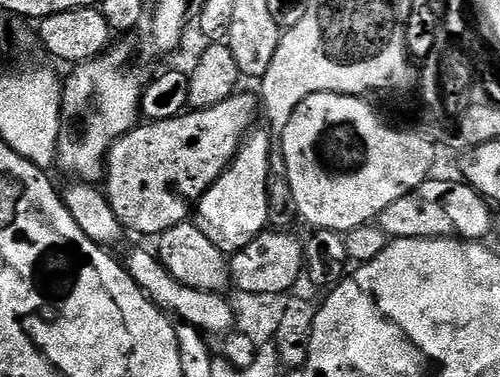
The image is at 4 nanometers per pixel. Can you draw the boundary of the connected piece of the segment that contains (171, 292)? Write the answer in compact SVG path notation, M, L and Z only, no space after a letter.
M133 248L123 256L123 263L129 271L129 277L145 291L145 295L161 309L162 313L172 314L180 323L200 329L210 337L221 338L225 333L234 331L235 319L232 306L222 293L204 292L195 290L191 286L183 286L183 282L176 280L150 249L149 252L145 248Z

